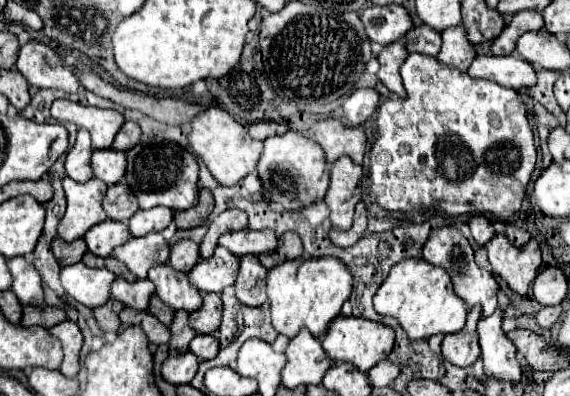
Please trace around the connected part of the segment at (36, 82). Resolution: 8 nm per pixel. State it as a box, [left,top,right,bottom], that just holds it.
[16,40,80,94]

